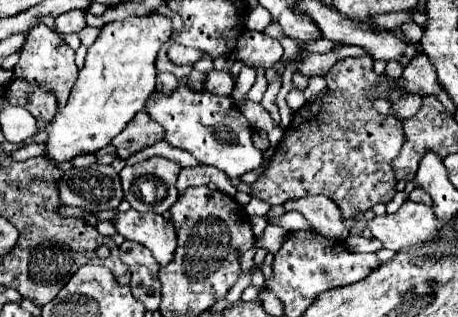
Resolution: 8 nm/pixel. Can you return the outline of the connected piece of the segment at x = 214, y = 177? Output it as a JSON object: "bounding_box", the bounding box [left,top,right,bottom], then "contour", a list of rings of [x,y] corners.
{"bounding_box":[177,166,237,196],"contour":[[[197,166],[197,168],[183,168],[181,174],[179,174],[179,180],[177,180],[177,190],[179,194],[183,194],[187,188],[193,188],[193,186],[207,186],[209,182],[217,184],[217,188],[229,196],[235,196],[237,188],[231,184],[231,180],[221,172],[221,170],[215,170],[211,166]]]}

